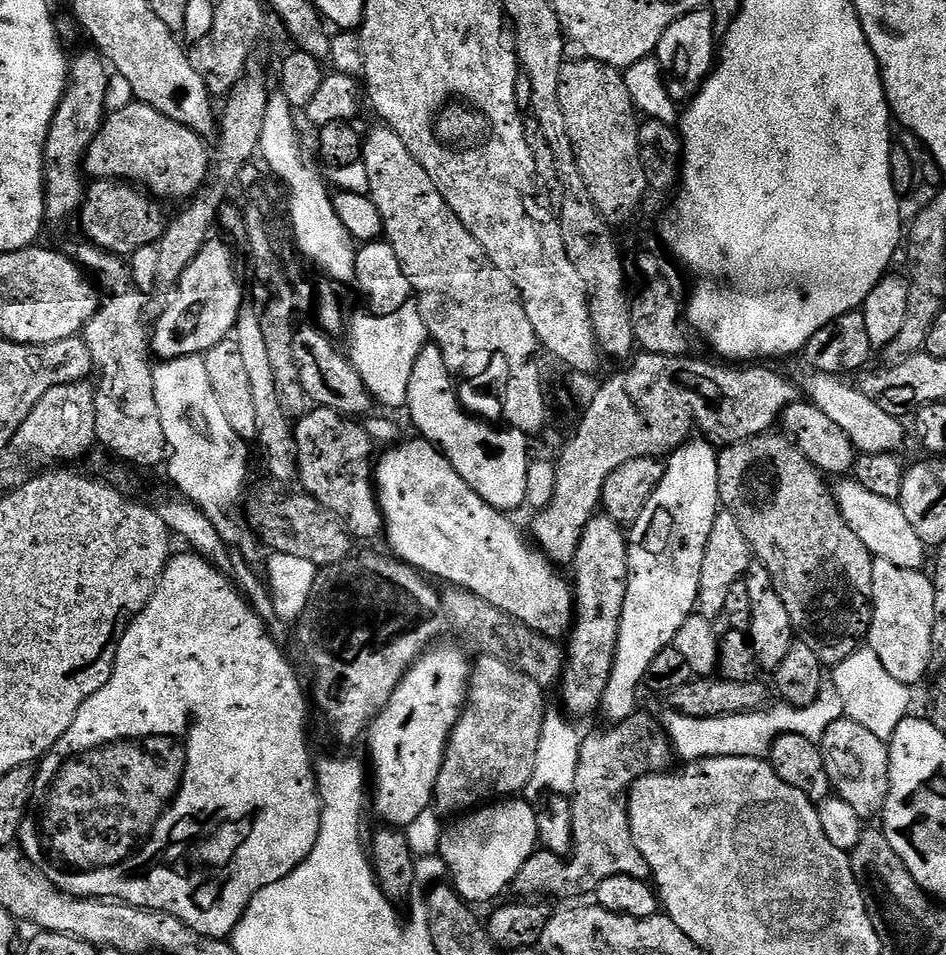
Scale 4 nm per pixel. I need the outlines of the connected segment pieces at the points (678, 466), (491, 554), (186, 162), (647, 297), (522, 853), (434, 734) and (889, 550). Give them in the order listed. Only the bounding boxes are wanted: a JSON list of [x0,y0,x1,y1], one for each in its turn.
[[600,438,721,723],[374,438,576,638],[83,103,214,201],[631,260,692,356],[438,798,537,906],[366,644,470,830],[832,478,928,570]]

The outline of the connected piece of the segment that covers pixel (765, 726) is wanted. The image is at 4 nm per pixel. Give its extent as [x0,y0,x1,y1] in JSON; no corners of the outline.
[662,646,912,762]

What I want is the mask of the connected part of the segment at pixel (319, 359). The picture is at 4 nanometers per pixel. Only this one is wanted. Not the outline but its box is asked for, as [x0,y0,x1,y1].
[294,327,374,418]

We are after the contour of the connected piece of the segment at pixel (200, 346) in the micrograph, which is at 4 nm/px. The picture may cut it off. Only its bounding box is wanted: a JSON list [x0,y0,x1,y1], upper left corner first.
[150,238,246,361]

